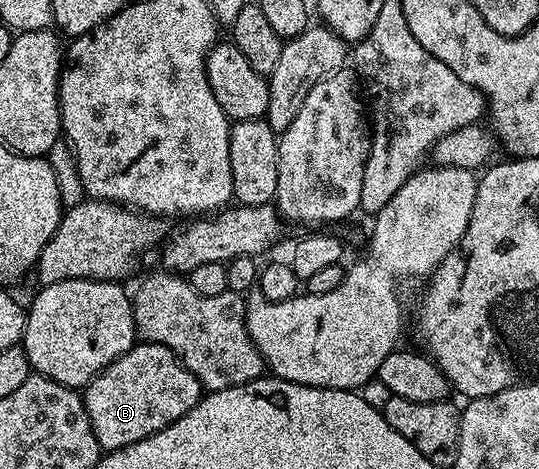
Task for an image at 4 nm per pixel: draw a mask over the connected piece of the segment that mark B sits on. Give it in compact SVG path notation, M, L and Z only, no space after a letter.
M140 341L87 383L82 395L99 449L110 452L137 444L137 440L145 440L181 420L199 403L201 387L197 376L183 367L173 351L156 342Z

